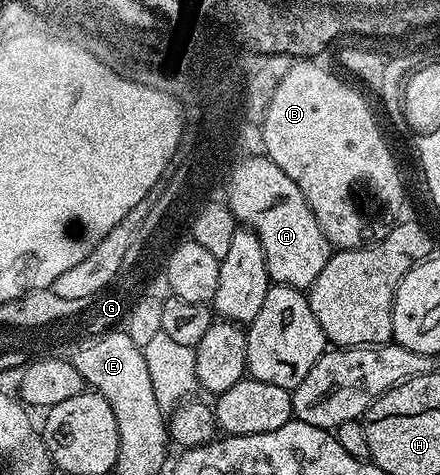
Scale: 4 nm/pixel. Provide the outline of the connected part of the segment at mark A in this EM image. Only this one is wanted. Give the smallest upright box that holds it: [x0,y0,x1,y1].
[227,155,331,290]

